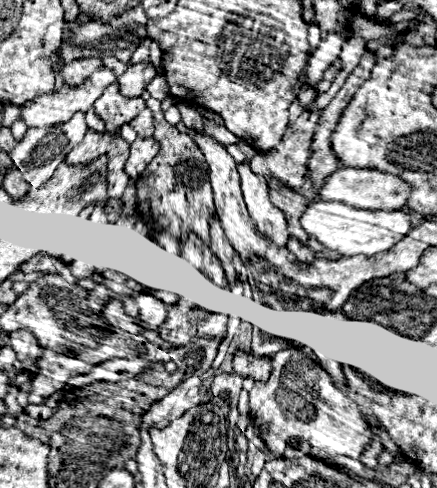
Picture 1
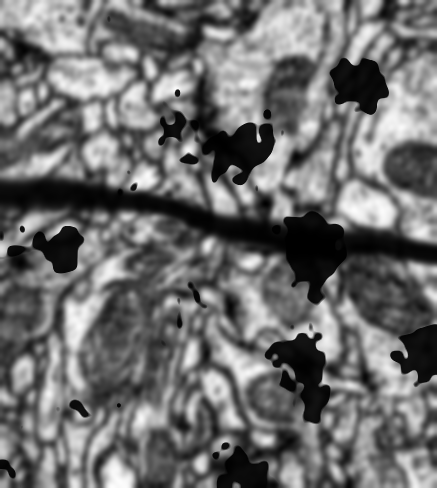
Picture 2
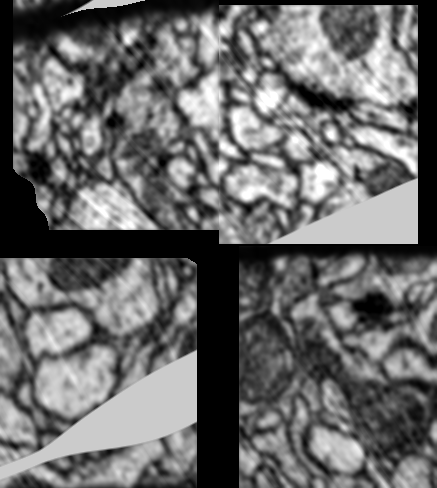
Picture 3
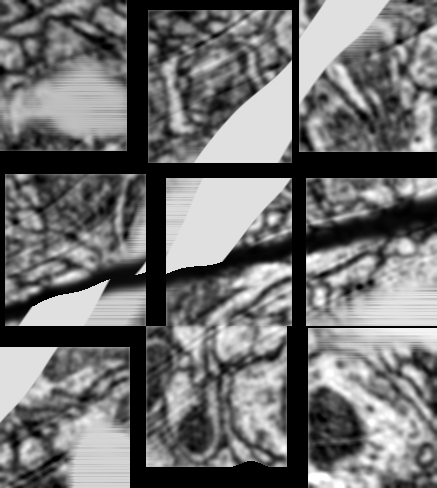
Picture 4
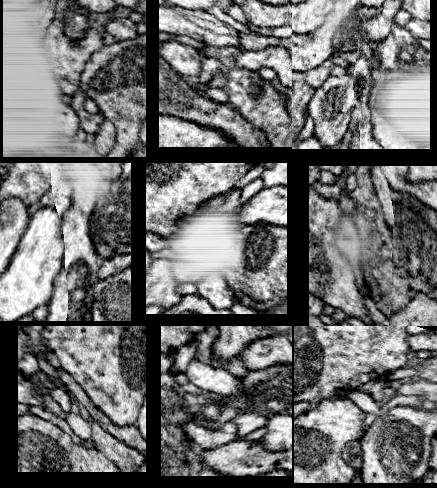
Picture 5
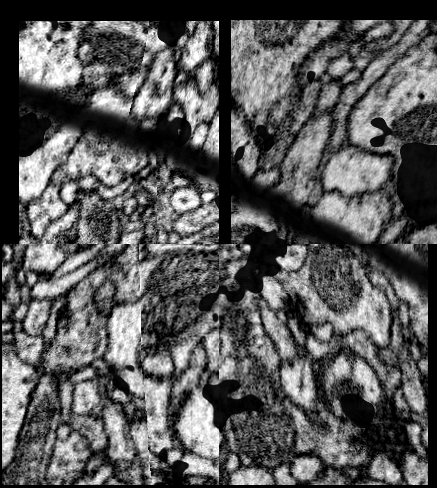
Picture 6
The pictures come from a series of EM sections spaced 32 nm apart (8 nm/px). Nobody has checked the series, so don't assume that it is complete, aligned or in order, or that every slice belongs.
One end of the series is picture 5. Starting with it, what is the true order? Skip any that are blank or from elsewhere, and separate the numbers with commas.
5, 1, 2, 3, 6, 4

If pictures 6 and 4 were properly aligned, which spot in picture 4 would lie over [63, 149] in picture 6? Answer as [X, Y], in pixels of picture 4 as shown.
[341, 85]

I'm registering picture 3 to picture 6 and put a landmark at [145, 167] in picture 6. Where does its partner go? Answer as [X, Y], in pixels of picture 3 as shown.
[274, 222]

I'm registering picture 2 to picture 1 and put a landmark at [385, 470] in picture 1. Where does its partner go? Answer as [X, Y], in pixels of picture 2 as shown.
[339, 381]

